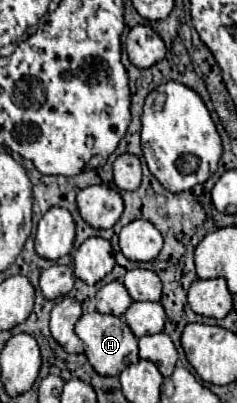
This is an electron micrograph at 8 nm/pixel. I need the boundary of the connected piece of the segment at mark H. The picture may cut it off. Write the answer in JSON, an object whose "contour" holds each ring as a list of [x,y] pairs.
{"contour":[[[85,310],[83,316],[75,324],[75,332],[85,344],[85,354],[91,362],[91,366],[99,374],[119,374],[127,364],[137,362],[139,348],[137,348],[137,336],[131,332],[131,328],[113,314],[101,314],[97,310]]]}

